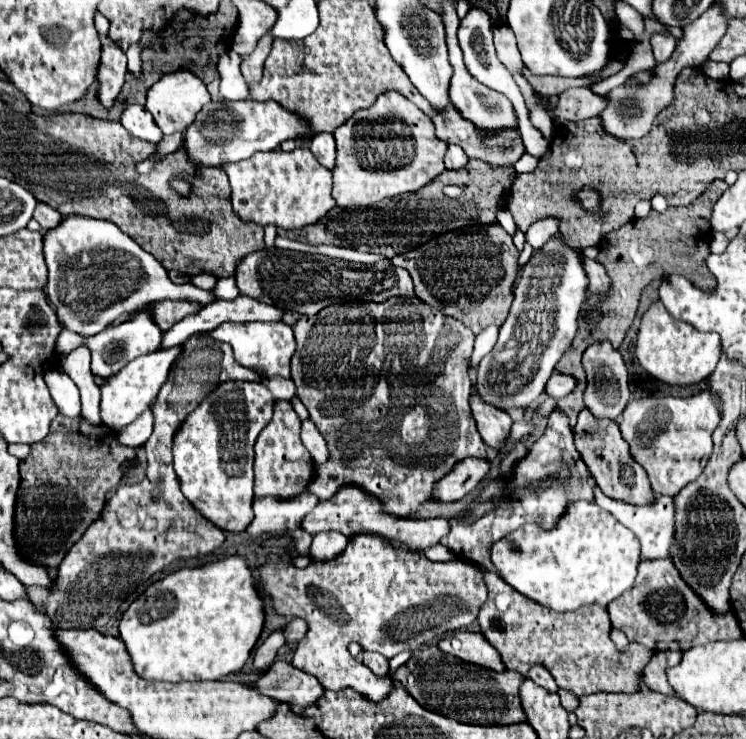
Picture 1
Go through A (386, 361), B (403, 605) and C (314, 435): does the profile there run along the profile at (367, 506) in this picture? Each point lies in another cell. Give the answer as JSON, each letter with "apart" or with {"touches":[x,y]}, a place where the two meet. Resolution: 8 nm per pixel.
{"A":{"touches":[369,494]},"B":{"touches":[386,539]},"C":"apart"}

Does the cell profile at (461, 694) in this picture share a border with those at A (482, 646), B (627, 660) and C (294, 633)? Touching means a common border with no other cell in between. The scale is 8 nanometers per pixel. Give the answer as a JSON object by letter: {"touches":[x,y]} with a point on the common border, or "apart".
{"A":{"touches":[467,662]},"B":{"touches":[516,670]},"C":"apart"}

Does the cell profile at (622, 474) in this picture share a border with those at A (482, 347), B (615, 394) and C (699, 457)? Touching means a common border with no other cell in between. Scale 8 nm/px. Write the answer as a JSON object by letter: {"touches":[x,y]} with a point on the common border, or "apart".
{"A":"apart","B":{"touches":[599,418]},"C":{"touches":[634,460]}}

